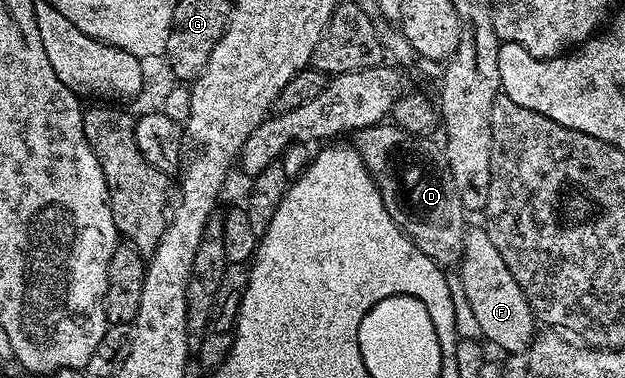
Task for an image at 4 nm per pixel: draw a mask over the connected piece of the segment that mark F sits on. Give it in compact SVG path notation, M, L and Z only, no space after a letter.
M469 228L465 232L460 267L458 288L464 292L466 299L470 299L470 307L473 308L474 315L478 319L480 337L489 346L492 344L505 349L505 354L508 355L525 349L537 336L538 322L522 287L518 287L514 275L510 275L510 267L506 267L506 259L498 255L498 247L494 247L487 228Z

